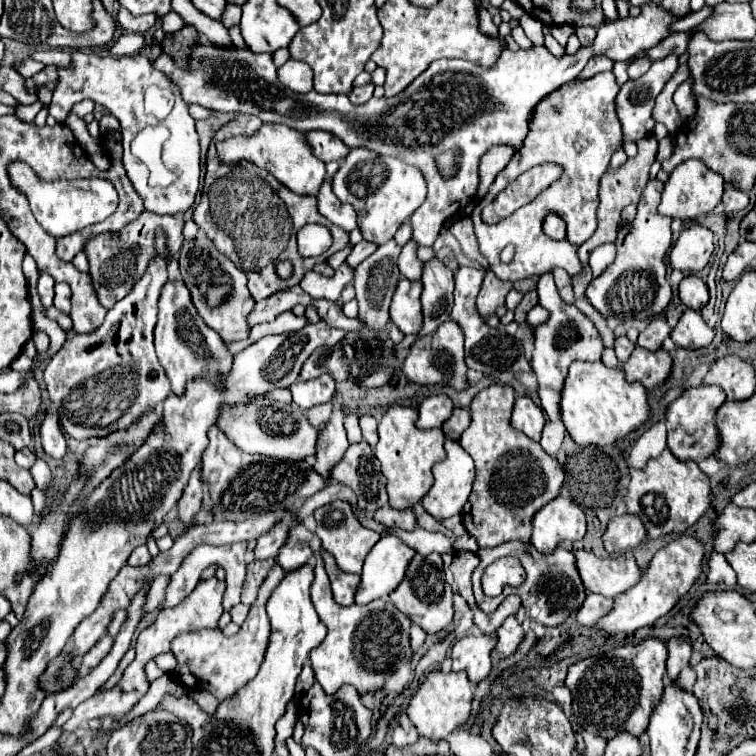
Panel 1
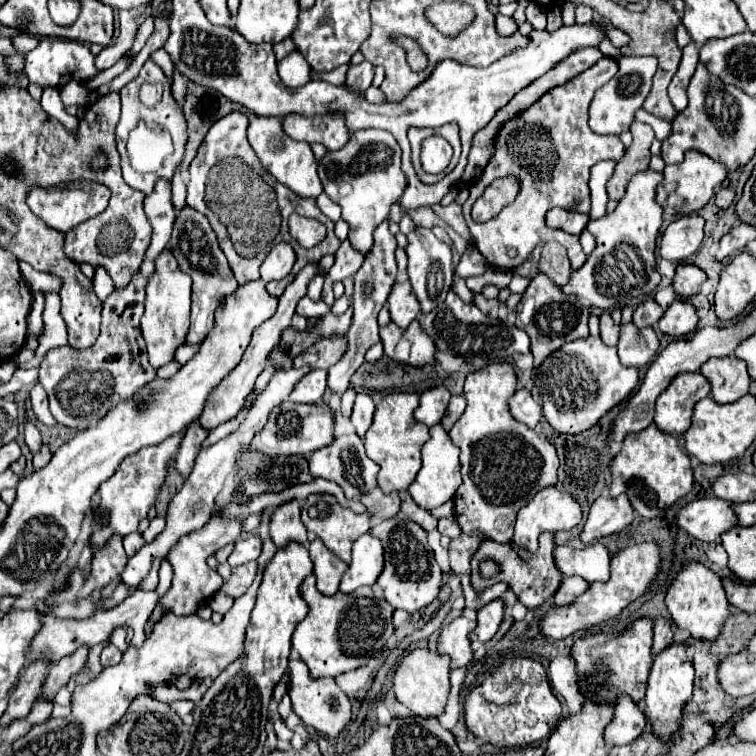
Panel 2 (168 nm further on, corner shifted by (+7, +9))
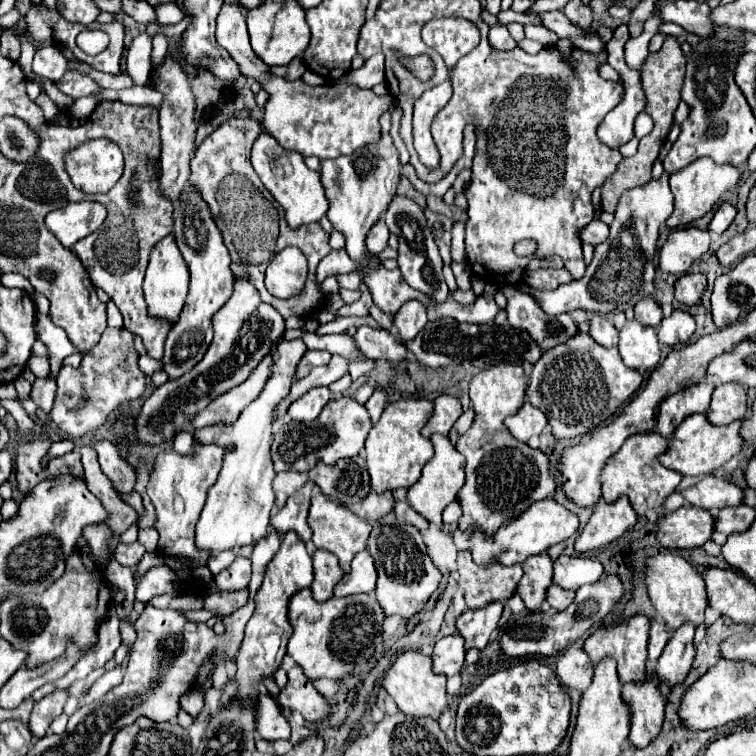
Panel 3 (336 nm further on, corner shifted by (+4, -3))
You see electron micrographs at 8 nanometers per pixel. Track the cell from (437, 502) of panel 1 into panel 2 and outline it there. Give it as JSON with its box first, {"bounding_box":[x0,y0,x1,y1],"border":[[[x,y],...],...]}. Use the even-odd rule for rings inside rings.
{"bounding_box":[409,424,461,510],"border":[[[441,424],[429,428],[429,432],[431,432],[431,440],[423,446],[423,466],[421,466],[415,482],[409,486],[411,498],[425,510],[433,510],[433,508],[445,504],[447,500],[451,500],[455,496],[457,488],[461,486],[459,448],[449,440],[449,436]]]}

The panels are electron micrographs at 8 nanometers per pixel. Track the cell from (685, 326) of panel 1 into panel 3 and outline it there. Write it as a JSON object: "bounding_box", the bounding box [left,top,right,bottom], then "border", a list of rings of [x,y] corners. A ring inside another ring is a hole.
{"bounding_box":[658,310,696,346],"border":[[[674,310],[670,318],[664,318],[658,332],[658,340],[662,344],[674,346],[674,344],[686,344],[690,340],[690,336],[696,330],[696,322],[694,318],[684,312],[684,310]]]}

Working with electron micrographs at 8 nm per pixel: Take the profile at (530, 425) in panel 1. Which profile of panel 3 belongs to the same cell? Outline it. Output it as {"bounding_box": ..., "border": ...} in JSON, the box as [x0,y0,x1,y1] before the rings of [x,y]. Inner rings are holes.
{"bounding_box":[504,402,546,442],"border":[[[526,402],[516,414],[508,416],[504,424],[516,440],[528,442],[532,436],[542,432],[542,428],[546,426],[546,416],[538,408],[534,408],[530,402]]]}

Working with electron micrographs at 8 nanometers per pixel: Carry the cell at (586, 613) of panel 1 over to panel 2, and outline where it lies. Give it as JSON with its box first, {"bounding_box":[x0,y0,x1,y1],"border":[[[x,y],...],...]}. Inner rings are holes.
{"bounding_box":[553,576,589,606],"border":[[[567,576],[561,580],[559,590],[553,596],[553,602],[561,604],[561,606],[571,604],[581,592],[585,592],[585,588],[589,588],[589,584],[585,580],[581,580],[581,576]]]}

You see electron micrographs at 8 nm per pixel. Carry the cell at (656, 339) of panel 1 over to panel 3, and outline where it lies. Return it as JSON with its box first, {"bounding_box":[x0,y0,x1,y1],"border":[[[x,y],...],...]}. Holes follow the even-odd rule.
{"bounding_box":[636,298,662,328],"border":[[[642,298],[638,304],[636,304],[636,320],[644,326],[652,326],[652,328],[658,328],[660,322],[662,322],[662,308],[660,304],[654,300],[654,298]]]}

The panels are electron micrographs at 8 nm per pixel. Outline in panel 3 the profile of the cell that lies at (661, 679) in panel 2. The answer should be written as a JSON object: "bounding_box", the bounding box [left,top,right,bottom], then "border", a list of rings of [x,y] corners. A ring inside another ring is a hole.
{"bounding_box":[652,624,694,690],"border":[[[694,624],[680,626],[668,640],[662,656],[658,658],[652,674],[666,688],[672,690],[676,684],[682,684],[688,672],[692,670],[694,660]]]}

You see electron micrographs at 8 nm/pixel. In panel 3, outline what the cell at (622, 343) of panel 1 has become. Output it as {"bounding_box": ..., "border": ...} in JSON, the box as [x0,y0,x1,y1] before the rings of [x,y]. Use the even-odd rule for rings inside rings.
{"bounding_box":[590,314,618,348],"border":[[[602,314],[590,316],[590,336],[604,348],[614,348],[618,340],[618,330],[614,328],[612,320]]]}

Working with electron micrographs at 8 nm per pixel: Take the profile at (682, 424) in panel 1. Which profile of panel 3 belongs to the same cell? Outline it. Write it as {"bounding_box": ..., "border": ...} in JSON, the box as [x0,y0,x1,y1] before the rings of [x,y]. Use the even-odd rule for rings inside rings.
{"bounding_box":[656,382,714,440],"border":[[[698,382],[692,384],[672,396],[668,396],[660,404],[660,416],[656,430],[670,440],[676,432],[676,428],[686,420],[686,416],[696,414],[696,412],[708,412],[710,396],[712,396],[714,384],[712,382]]]}

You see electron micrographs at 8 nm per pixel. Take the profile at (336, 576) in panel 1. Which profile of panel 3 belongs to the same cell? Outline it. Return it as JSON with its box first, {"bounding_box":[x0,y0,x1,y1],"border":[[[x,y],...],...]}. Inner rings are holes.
{"bounding_box":[310,550,344,602],"border":[[[316,550],[314,556],[314,582],[310,586],[314,600],[324,602],[334,596],[334,586],[342,580],[344,572],[338,566],[338,560],[328,550]]]}

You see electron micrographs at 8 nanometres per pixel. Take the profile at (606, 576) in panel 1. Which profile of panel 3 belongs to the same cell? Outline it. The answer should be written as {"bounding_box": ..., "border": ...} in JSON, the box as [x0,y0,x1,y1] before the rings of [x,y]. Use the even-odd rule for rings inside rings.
{"bounding_box":[554,556,604,590],"border":[[[560,556],[554,562],[554,582],[564,590],[578,590],[584,584],[596,584],[604,574],[598,558]]]}

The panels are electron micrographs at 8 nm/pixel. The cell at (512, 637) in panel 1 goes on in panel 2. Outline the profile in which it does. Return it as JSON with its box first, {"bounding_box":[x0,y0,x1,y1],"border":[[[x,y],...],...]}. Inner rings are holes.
{"bounding_box":[473,600,503,642],"border":[[[493,600],[477,610],[477,628],[473,630],[481,642],[487,642],[497,632],[503,620],[503,600]]]}

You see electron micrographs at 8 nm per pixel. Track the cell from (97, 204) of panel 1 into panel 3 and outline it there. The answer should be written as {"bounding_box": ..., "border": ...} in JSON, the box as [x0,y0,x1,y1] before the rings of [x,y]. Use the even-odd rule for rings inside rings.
{"bounding_box":[44,202,106,248],"border":[[[70,202],[64,208],[52,210],[44,218],[46,228],[66,248],[72,248],[78,240],[98,230],[104,220],[106,220],[106,208],[100,202]]]}

